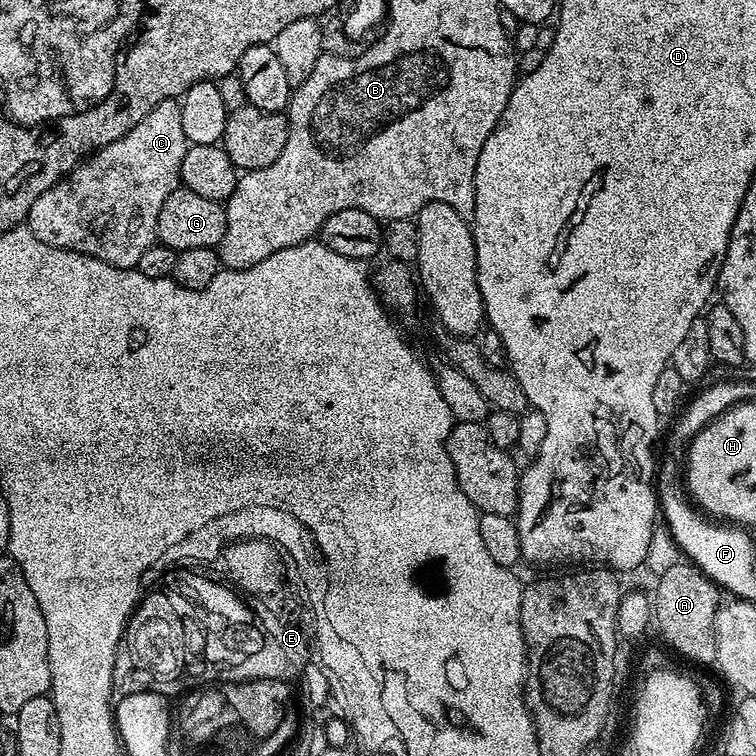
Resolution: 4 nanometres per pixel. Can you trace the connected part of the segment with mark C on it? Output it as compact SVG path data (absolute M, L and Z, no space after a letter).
M163 100L146 114L146 118L142 118L142 122L138 122L138 126L134 126L134 130L81 160L67 176L46 190L46 194L38 194L34 206L30 206L26 226L39 240L46 242L46 246L81 252L115 268L135 269L142 254L157 243L158 210L162 210L162 202L170 198L175 188L181 187L180 167L188 145L186 133L182 130L179 103Z

